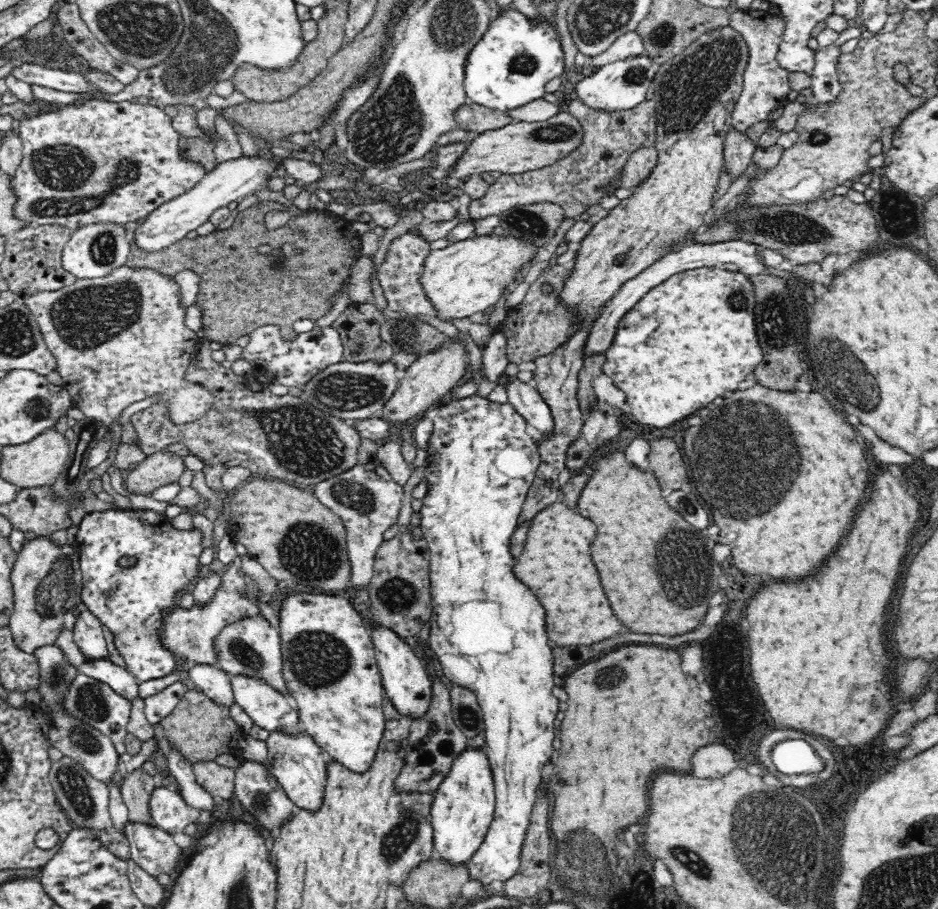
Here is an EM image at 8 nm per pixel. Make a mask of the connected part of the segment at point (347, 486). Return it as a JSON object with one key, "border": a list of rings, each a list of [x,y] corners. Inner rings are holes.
{"border":[[[378,460],[357,464],[342,474],[330,477],[314,487],[313,495],[334,514],[338,515],[346,529],[346,544],[349,561],[351,562],[351,582],[355,588],[368,588],[368,584],[374,574],[374,561],[376,552],[381,548],[382,535],[390,526],[394,526],[398,520],[400,504],[402,504],[402,485],[398,484],[392,475],[379,463]]]}

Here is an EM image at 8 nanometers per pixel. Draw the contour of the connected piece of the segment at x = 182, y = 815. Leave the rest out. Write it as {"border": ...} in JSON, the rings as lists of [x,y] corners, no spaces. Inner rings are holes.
{"border":[[[158,786],[153,790],[149,803],[154,824],[170,834],[180,834],[188,824],[192,823],[198,824],[201,831],[204,828],[198,823],[199,810],[189,808],[183,797],[175,790]]]}

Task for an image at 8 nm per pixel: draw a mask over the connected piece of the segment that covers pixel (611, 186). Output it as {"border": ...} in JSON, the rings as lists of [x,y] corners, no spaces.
{"border":[[[575,99],[568,104],[568,112],[583,126],[582,142],[554,164],[522,174],[496,175],[486,194],[470,201],[468,212],[472,219],[486,218],[490,214],[499,216],[502,211],[516,205],[552,202],[560,205],[566,216],[580,220],[586,206],[599,205],[603,195],[613,195],[613,191],[619,188],[615,184],[628,157],[642,146],[655,144],[655,104],[651,100],[628,110],[602,111],[584,105],[582,99]]]}

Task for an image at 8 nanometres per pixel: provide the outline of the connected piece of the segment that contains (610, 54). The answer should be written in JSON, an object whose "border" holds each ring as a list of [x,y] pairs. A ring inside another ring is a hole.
{"border":[[[630,31],[619,36],[608,50],[605,50],[598,56],[590,57],[588,63],[585,64],[586,70],[598,70],[606,64],[611,64],[617,60],[632,58],[646,54],[642,37],[637,31]]]}

